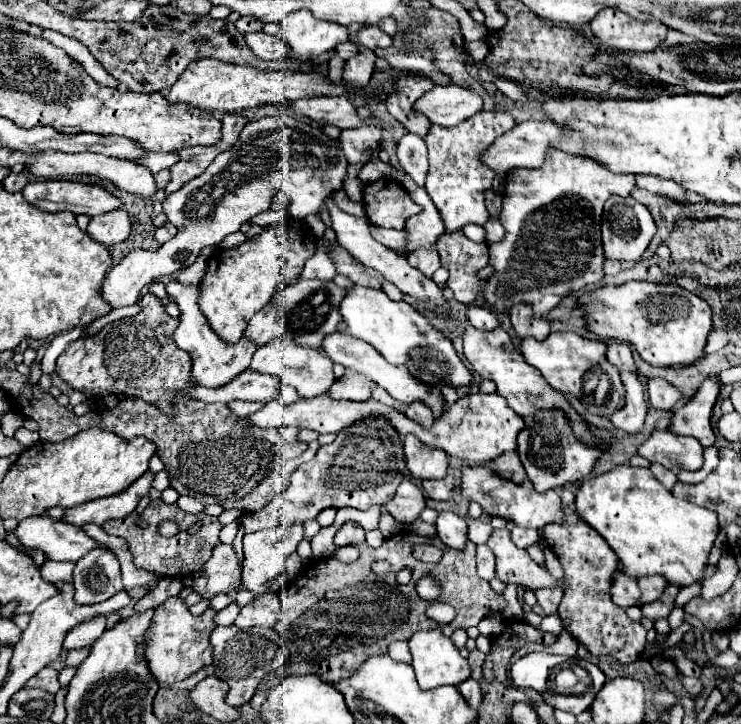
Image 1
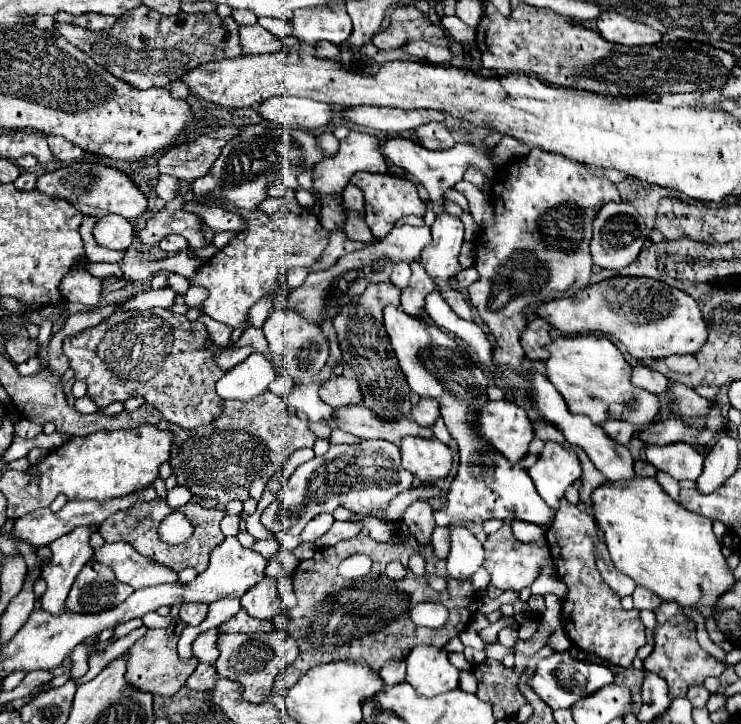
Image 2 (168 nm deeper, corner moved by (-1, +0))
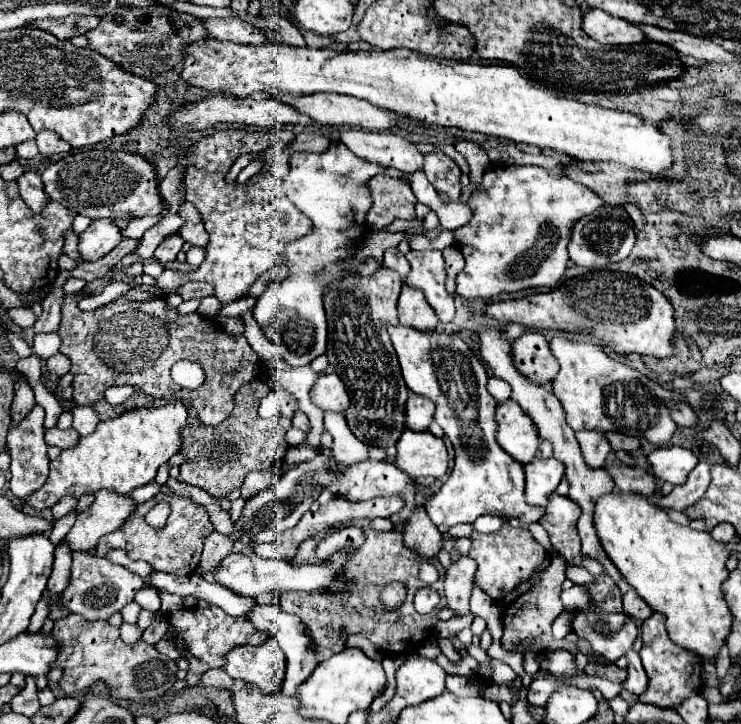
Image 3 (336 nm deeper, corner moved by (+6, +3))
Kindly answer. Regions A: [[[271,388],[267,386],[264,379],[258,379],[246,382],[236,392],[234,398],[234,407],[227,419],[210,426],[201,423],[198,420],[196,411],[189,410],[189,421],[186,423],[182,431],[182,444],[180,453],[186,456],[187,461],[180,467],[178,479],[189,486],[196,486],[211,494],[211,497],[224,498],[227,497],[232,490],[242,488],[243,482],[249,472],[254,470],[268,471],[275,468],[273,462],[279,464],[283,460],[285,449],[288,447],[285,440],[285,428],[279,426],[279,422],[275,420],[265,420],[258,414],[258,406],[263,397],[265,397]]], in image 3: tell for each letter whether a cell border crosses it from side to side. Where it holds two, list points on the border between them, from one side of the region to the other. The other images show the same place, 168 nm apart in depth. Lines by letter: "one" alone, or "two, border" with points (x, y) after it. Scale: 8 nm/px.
A: one

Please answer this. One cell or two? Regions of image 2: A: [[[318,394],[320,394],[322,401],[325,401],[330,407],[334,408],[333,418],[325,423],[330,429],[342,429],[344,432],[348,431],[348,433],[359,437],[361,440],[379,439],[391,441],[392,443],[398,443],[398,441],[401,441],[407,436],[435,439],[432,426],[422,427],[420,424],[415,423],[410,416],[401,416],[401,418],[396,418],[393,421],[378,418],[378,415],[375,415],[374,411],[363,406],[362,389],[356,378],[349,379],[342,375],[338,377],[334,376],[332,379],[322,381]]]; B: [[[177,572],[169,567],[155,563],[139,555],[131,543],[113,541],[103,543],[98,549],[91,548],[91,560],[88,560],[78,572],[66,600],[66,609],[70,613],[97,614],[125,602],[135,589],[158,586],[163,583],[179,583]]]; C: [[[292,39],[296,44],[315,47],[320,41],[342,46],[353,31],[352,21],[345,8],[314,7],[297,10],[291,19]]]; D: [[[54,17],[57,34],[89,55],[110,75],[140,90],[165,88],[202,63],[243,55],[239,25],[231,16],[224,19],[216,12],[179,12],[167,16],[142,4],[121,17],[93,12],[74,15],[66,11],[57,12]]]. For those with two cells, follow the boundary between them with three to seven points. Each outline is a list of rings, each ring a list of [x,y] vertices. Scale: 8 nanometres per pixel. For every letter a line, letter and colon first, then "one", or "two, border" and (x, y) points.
A: two, border (362, 404), (342, 405), (334, 408)
B: two, border (91, 560), (94, 559), (97, 562), (104, 563), (121, 582), (129, 584), (134, 589)
C: one
D: two, border (119, 17), (112, 26), (102, 30), (92, 30), (73, 23), (56, 22)

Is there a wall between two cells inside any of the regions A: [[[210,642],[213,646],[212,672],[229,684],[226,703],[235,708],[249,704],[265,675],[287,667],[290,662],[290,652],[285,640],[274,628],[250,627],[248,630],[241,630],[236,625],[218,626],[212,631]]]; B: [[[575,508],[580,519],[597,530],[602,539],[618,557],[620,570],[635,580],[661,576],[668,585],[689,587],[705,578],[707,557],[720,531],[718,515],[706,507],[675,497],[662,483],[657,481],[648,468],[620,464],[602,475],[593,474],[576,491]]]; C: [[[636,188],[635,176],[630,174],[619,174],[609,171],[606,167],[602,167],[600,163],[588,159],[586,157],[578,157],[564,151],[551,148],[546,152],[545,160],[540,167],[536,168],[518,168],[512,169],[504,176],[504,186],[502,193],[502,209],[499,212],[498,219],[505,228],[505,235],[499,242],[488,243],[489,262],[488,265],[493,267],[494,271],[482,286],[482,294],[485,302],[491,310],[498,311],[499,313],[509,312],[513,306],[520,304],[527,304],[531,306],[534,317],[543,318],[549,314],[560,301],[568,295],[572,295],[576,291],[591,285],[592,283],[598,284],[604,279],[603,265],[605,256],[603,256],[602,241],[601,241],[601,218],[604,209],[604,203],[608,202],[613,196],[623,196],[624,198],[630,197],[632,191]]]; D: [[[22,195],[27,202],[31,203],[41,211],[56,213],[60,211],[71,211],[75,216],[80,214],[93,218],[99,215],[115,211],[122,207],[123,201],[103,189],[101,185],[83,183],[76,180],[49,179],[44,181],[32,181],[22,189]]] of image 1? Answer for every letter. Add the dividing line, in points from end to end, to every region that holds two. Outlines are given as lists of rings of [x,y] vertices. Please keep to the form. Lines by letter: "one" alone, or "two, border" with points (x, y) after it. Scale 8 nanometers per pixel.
A: one
B: one
C: one
D: one

